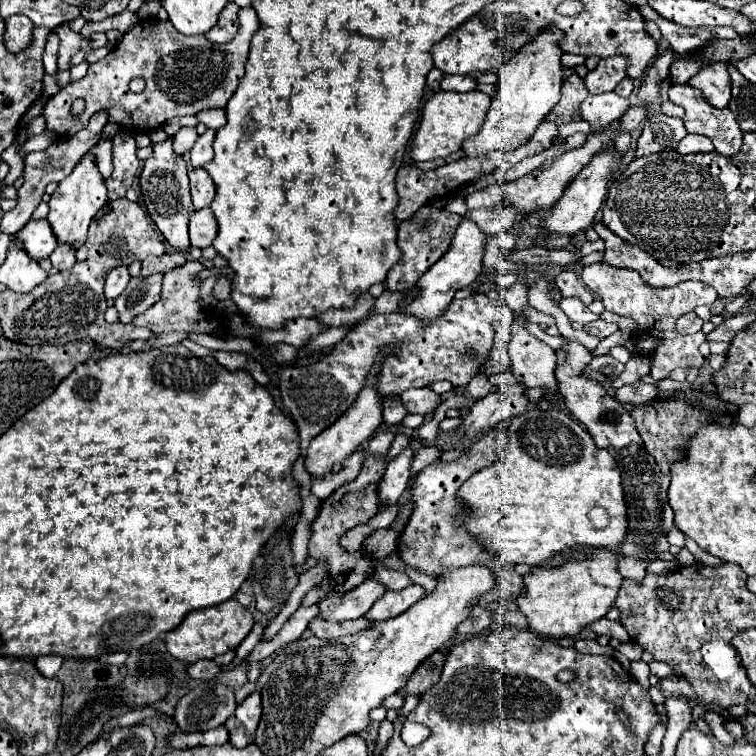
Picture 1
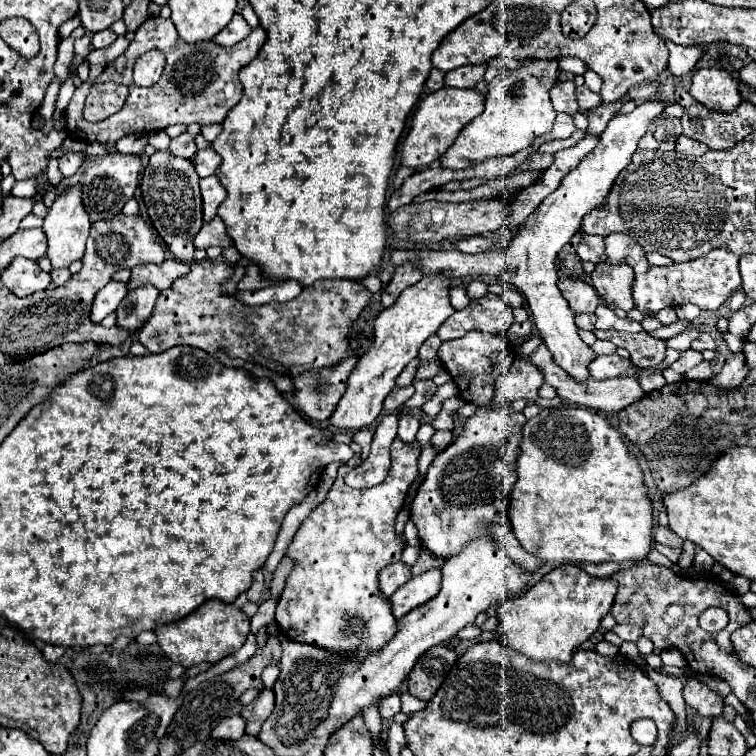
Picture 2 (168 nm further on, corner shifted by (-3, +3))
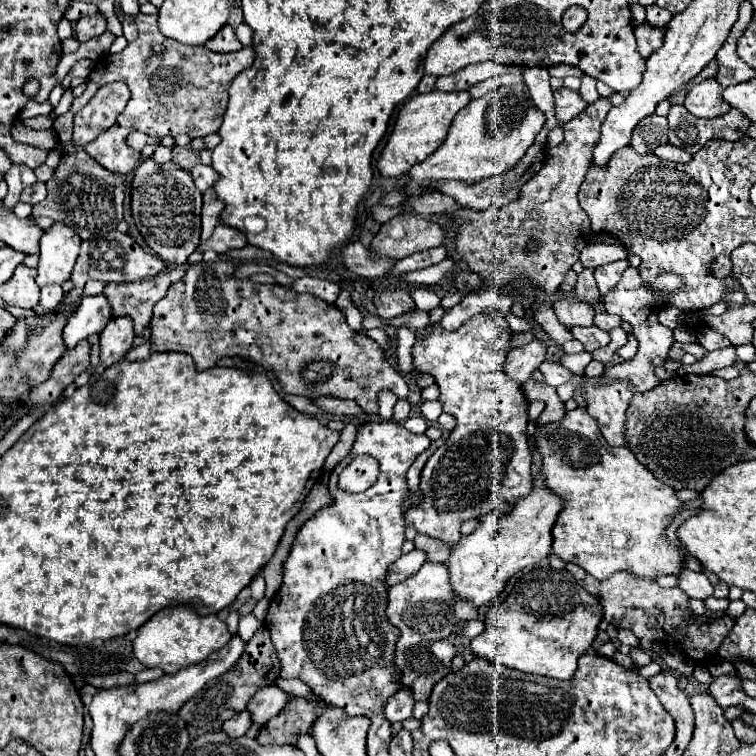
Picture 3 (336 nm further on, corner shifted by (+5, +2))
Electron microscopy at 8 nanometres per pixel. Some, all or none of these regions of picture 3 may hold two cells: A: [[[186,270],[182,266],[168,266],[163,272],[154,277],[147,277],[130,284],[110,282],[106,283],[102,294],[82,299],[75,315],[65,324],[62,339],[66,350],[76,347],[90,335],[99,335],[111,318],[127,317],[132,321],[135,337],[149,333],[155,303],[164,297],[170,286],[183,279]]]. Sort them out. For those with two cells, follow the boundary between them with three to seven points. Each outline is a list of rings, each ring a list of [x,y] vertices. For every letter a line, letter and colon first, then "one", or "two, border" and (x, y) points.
A: two, border (102, 294), (101, 296), (110, 307), (112, 317)

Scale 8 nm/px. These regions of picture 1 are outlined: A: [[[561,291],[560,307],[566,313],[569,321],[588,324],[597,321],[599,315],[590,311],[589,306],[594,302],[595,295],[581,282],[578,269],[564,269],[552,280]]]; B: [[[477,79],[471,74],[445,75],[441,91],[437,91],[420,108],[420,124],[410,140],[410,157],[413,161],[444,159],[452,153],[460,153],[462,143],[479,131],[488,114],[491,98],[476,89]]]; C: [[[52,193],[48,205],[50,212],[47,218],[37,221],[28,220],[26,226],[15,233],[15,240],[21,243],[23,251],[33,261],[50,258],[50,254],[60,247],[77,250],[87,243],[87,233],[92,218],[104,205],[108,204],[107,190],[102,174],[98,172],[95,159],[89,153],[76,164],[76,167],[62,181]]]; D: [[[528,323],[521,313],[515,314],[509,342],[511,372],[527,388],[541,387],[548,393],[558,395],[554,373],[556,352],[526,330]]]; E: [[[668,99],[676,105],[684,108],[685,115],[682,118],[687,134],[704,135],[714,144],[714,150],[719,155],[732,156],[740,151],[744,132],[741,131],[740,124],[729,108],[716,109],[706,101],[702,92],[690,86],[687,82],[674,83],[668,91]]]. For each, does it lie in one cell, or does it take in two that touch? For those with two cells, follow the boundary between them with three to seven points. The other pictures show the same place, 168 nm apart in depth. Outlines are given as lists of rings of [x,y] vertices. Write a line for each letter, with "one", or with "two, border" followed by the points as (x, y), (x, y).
A: two, border (563, 298), (576, 297), (588, 306)
B: two, border (475, 89), (466, 92), (441, 90)
C: two, border (47, 218), (53, 233), (58, 247)
D: one
E: one

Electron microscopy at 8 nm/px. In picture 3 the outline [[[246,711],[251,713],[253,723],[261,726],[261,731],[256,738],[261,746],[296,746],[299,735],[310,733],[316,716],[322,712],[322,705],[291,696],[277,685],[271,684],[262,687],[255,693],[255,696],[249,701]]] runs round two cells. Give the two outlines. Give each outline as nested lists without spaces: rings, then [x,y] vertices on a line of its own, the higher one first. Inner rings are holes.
[[[271,684],[262,687],[255,693],[247,705],[253,723],[262,726],[271,719],[278,717],[290,704],[292,696],[282,691],[277,685]]]
[[[292,696],[290,704],[278,717],[261,726],[256,741],[261,746],[296,746],[297,737],[310,733],[316,716],[322,712],[321,704]]]

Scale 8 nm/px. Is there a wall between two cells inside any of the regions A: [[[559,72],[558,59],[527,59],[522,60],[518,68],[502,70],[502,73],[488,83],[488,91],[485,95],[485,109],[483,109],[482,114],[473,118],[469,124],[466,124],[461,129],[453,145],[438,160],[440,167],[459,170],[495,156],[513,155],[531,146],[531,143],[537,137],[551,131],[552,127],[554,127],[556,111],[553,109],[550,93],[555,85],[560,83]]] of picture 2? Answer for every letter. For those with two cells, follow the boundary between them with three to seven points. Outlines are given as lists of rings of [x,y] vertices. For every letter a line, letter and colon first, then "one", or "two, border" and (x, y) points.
A: one

